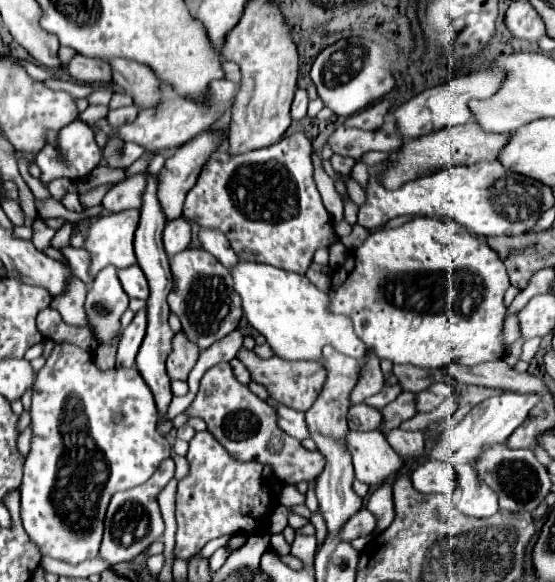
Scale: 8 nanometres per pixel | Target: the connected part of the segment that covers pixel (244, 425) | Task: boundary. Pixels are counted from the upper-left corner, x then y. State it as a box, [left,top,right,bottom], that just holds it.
[186,362,326,484]

